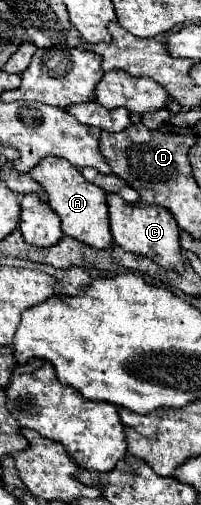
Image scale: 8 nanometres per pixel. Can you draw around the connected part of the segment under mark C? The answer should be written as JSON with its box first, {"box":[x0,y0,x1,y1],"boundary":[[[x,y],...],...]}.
{"box":[107,194,183,272],"boundary":[[[119,194],[107,196],[109,204],[109,218],[111,218],[111,234],[115,244],[119,244],[123,250],[147,256],[153,262],[157,262],[165,270],[177,270],[183,272],[183,252],[179,246],[179,226],[171,212],[167,212],[161,206],[149,206],[139,202],[137,206],[127,206]]]}

